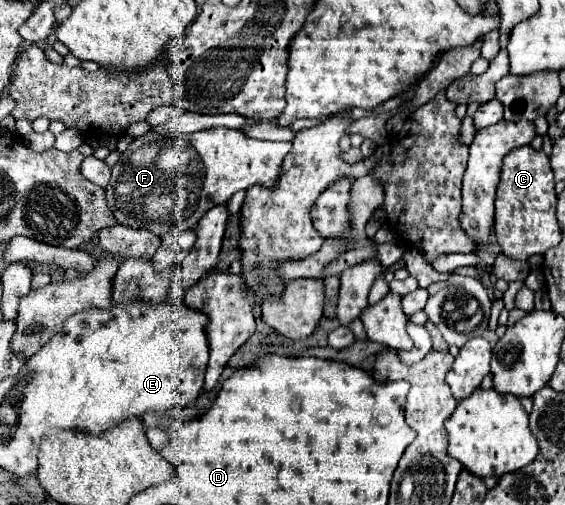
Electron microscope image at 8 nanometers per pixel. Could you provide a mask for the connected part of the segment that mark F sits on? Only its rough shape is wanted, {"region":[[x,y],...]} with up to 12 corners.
{"region":[[150,131],[104,187],[120,225],[194,229],[272,187],[290,141]]}

